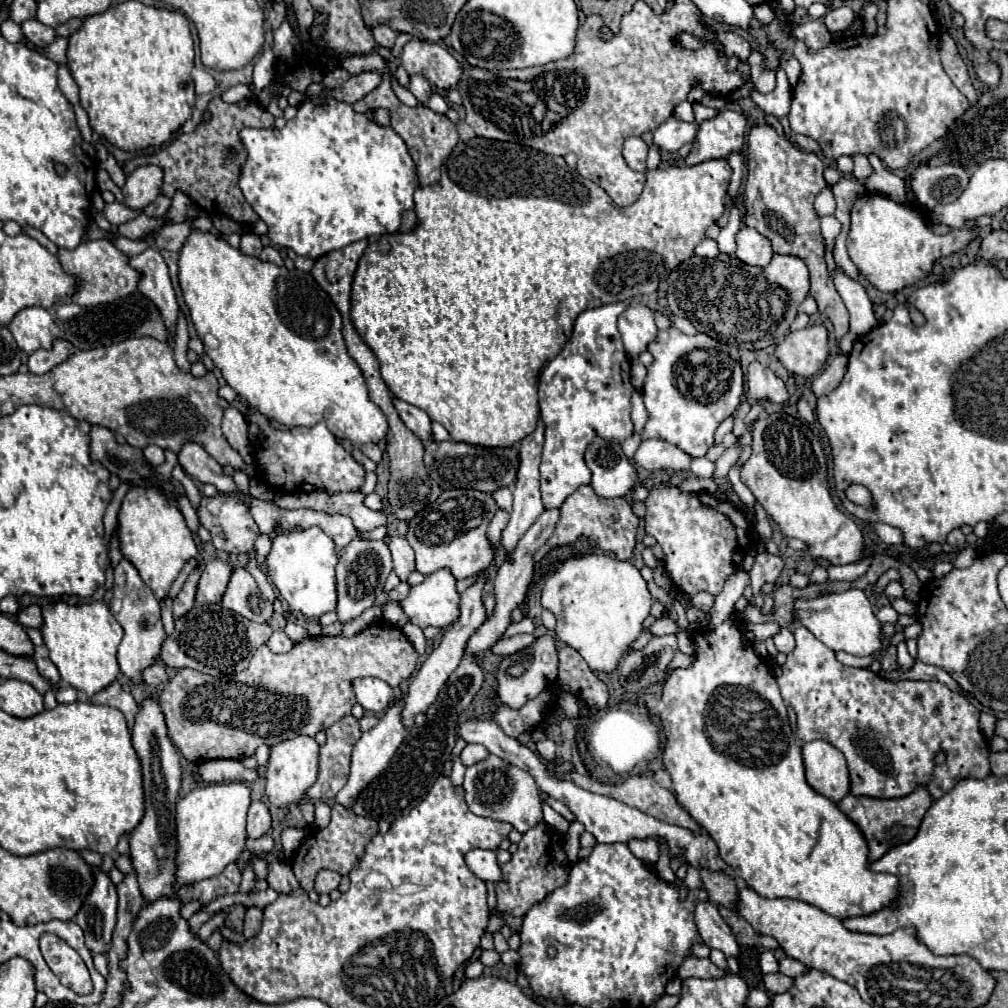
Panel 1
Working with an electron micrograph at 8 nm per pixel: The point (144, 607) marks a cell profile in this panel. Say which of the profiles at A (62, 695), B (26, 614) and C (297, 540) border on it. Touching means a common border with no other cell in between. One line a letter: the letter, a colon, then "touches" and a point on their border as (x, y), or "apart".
A: apart
B: apart
C: apart

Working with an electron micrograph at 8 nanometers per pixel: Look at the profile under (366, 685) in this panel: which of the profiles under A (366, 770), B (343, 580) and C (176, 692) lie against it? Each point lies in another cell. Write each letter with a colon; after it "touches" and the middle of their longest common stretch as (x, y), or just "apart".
A: touches (388, 705)
B: apart
C: touches (368, 676)

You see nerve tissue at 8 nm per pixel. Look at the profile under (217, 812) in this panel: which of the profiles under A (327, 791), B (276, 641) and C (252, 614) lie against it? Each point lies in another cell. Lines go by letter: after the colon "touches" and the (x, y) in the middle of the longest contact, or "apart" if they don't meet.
A: apart
B: apart
C: apart

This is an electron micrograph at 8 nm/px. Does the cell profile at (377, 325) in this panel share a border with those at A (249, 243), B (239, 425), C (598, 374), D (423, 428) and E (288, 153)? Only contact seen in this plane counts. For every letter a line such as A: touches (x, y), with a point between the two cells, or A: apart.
A: apart
B: apart
C: touches (563, 346)
D: touches (415, 406)
E: touches (381, 234)

